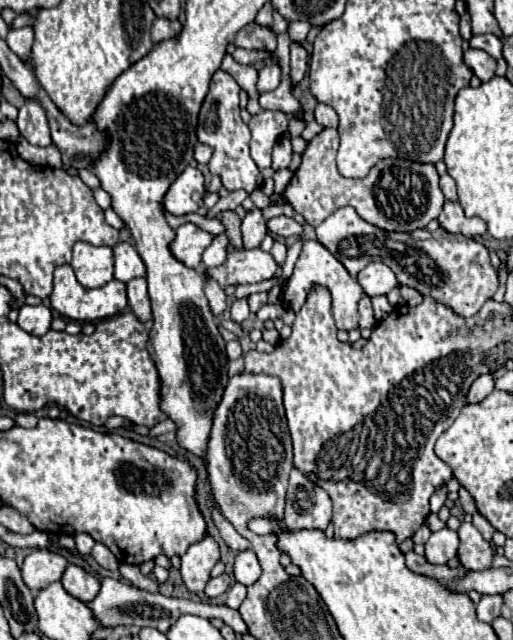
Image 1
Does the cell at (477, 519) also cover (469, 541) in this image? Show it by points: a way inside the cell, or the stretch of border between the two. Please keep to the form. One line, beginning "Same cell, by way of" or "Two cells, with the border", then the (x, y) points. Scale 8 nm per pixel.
Two cells, with the border (471, 523), (478, 529), (478, 532), (480, 532), (480, 534), (482, 534), (482, 536), (488, 542), (491, 542)

